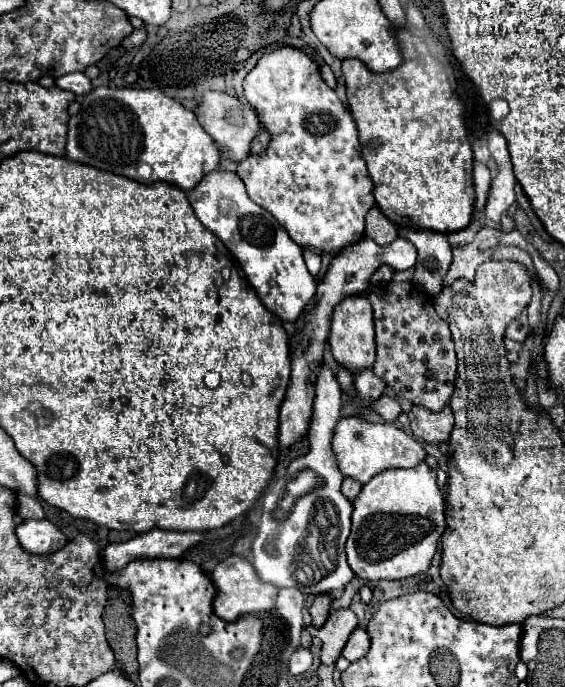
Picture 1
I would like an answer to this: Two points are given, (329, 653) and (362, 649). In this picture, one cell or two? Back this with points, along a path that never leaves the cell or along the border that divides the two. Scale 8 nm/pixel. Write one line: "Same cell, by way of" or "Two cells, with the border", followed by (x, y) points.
Two cells, with the border (342, 655), (342, 650), (344, 649), (344, 646), (346, 646), (346, 642), (348, 641), (350, 634), (352, 634), (352, 632), (358, 627)

